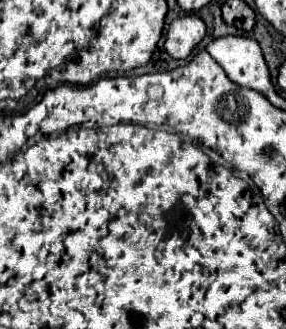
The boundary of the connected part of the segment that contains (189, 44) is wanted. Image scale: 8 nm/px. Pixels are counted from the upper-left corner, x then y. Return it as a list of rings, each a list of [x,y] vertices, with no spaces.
[[[183,16],[183,18],[177,18],[169,26],[167,40],[165,40],[165,50],[173,58],[183,60],[203,40],[203,36],[205,36],[205,22],[199,16]]]

